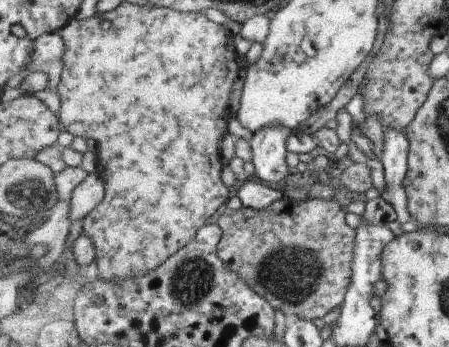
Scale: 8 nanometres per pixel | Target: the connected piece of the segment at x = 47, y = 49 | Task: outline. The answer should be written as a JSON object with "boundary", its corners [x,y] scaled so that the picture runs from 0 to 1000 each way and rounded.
{"boundary":[[[138,92],[105,95],[85,118],[78,164],[69,164],[65,202],[105,210],[111,225],[107,256],[127,262],[140,242],[149,118]]]}

